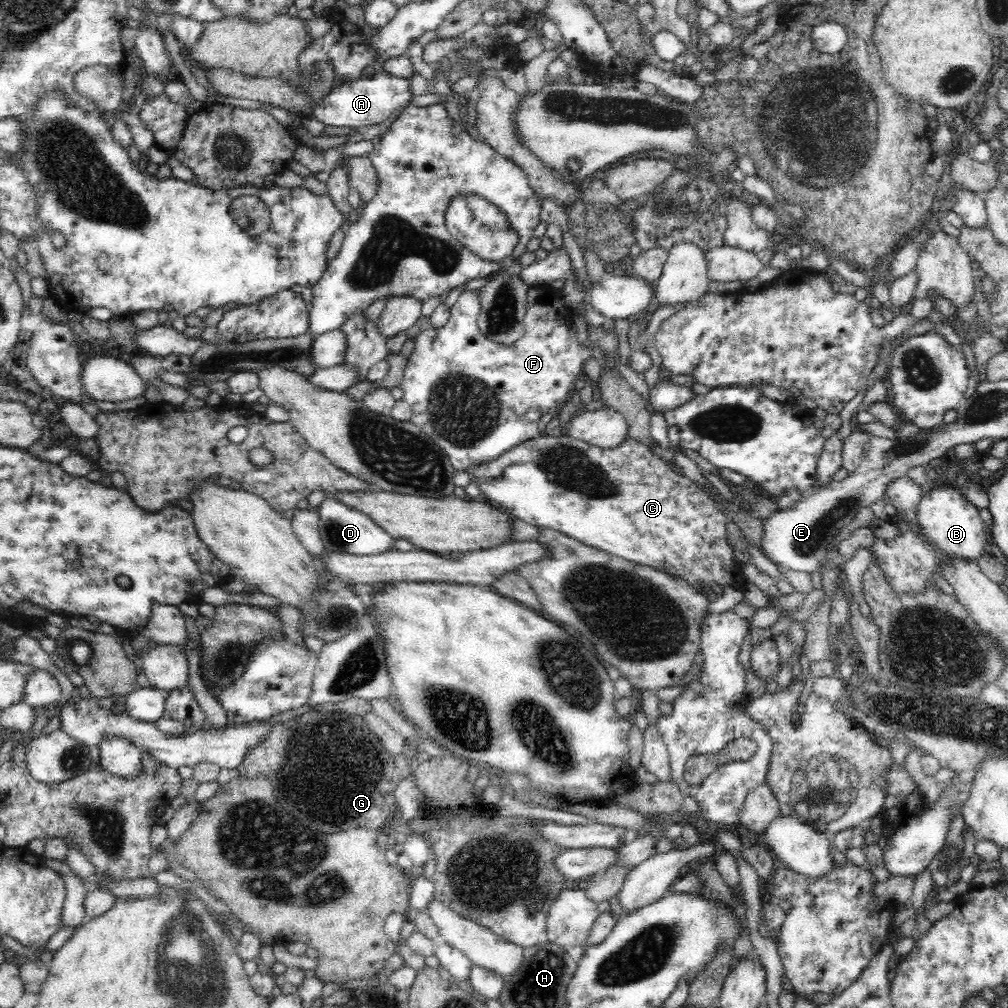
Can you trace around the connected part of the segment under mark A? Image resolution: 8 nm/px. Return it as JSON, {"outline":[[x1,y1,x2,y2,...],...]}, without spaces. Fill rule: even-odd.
{"outline":[[383,71,368,78,363,77,357,81,343,83,342,86,335,86,314,108,312,117,336,128,346,126,355,130,364,129,388,121,393,115,398,118,408,106,412,106,411,101,415,95,411,90,411,80,401,80]]}

